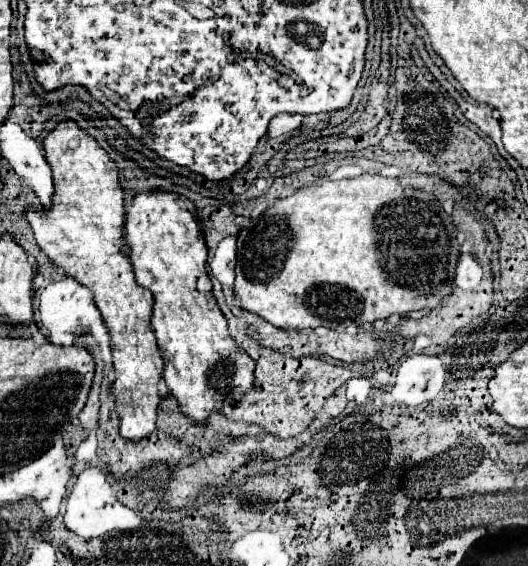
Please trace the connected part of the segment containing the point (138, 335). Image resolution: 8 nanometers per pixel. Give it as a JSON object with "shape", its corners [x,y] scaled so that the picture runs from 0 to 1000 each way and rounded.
{"shape":[[[116,216],[89,237],[81,254],[104,318],[100,364],[93,371],[55,367],[47,382],[66,410],[70,431],[93,459],[176,516],[180,537],[210,587],[218,647],[214,696],[229,739],[229,770],[263,781],[294,760],[297,717],[305,710],[297,678],[309,664],[309,633],[282,572],[290,555],[290,519],[256,498],[248,459],[233,445],[237,367],[233,336],[222,314],[225,304],[180,244],[142,216]]]}

